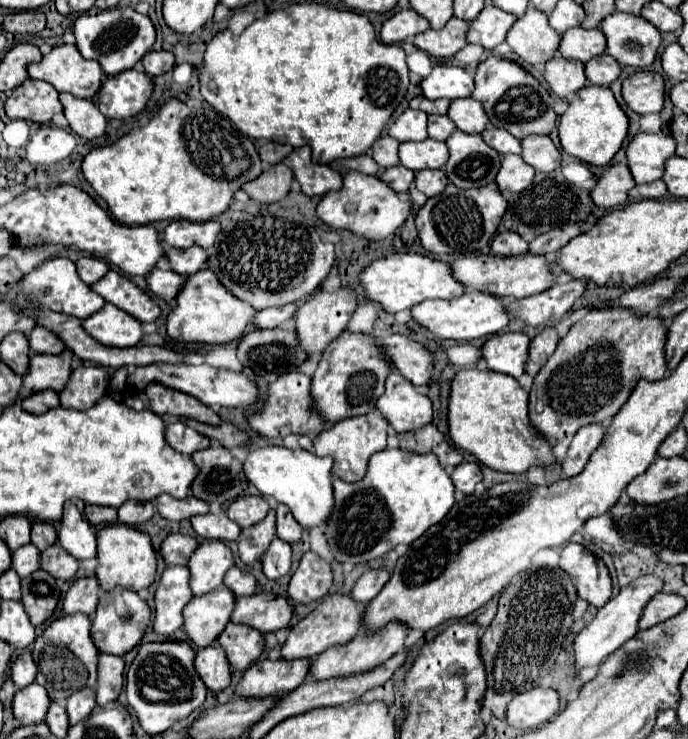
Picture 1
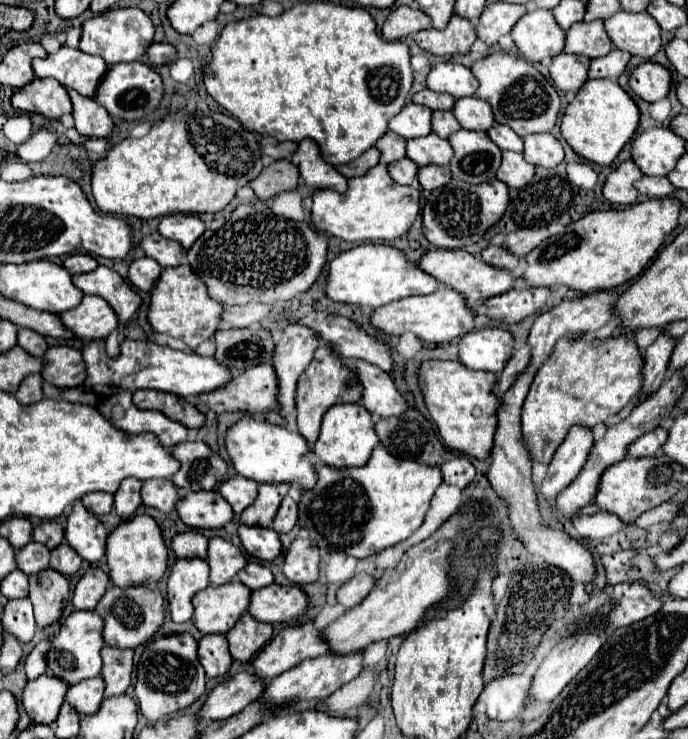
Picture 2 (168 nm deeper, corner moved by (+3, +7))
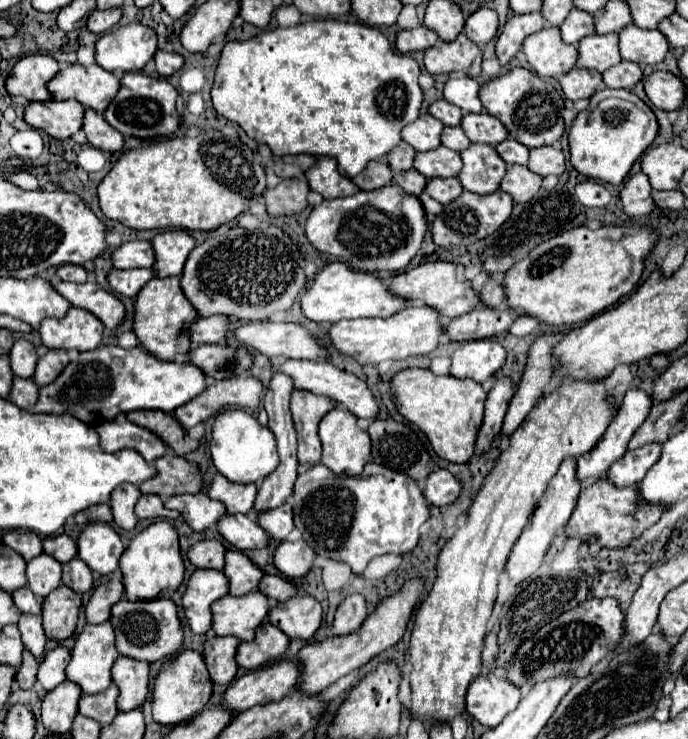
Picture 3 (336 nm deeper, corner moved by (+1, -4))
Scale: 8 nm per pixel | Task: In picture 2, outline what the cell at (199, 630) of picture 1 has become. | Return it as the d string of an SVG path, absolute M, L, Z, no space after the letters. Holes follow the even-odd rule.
M238 579L228 585L210 585L194 597L194 623L200 633L228 633L248 611L250 589Z

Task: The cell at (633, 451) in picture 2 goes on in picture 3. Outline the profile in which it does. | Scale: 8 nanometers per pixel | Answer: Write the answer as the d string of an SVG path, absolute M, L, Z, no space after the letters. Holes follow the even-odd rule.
M646 444L638 450L630 450L624 456L620 456L608 470L608 478L616 486L632 486L640 484L650 466L656 464L660 458L662 444Z

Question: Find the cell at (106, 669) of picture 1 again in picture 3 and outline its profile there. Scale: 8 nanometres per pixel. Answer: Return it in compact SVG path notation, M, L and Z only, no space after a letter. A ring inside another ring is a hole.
M118 656L112 668L112 682L118 686L118 710L134 710L142 706L148 692L148 662Z

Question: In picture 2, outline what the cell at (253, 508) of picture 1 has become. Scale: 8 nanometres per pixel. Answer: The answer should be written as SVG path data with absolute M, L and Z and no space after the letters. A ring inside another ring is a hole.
M234 475L234 477L226 479L226 481L222 481L218 491L232 505L234 515L238 517L256 499L258 483L252 481L252 479L244 479L240 475Z

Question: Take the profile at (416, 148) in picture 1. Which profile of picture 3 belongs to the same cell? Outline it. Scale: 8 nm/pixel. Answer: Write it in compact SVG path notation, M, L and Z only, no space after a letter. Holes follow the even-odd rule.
M438 146L436 150L418 152L414 158L414 168L426 178L438 178L438 176L450 178L450 176L458 176L462 168L462 160L458 152Z

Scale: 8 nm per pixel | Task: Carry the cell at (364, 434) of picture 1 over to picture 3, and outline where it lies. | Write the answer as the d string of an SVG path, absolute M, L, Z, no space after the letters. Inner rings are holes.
M336 406L320 420L320 440L322 440L322 464L328 466L334 474L346 474L346 476L360 476L364 466L370 460L372 444L366 430L358 426L358 418L352 412L346 412L346 408Z

